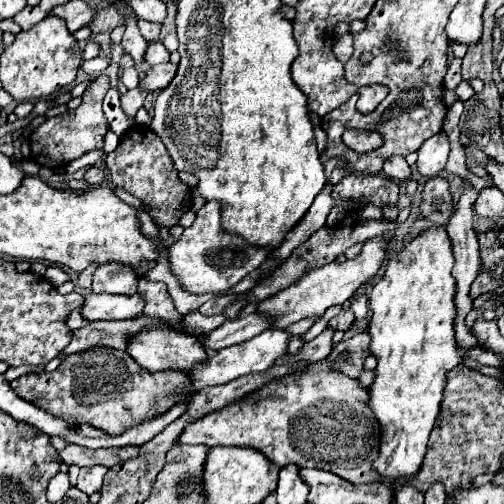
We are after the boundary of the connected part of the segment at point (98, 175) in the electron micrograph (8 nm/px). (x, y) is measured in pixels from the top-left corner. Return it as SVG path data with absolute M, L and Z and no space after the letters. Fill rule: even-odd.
M90 168L86 174L84 174L84 180L88 180L90 184L94 186L100 186L106 182L106 172L100 170L100 168Z

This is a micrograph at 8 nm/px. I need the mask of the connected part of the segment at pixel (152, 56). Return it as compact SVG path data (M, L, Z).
M152 42L146 50L146 60L150 66L156 66L160 62L168 62L170 60L170 52L166 50L166 46L162 42Z

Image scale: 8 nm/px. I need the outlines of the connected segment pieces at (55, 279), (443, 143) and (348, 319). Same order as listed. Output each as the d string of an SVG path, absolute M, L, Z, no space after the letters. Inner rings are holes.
M48 266L44 278L46 278L52 286L60 286L60 284L64 284L64 282L70 280L70 276L68 276L62 268L58 268L58 266Z
M444 132L428 138L418 150L418 162L416 162L418 172L426 178L438 176L438 172L442 172L442 168L446 166L448 152L450 152L450 142Z
M342 310L338 316L334 316L334 318L328 322L330 328L334 328L334 330L342 330L342 332L350 330L352 324L354 324L354 314L352 314L352 310Z

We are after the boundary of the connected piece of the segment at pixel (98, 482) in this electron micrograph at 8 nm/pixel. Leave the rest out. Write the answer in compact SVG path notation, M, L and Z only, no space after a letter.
M88 466L88 468L80 468L80 476L78 476L78 486L84 494L94 494L102 488L102 480L104 474L108 472L108 468L104 466Z

